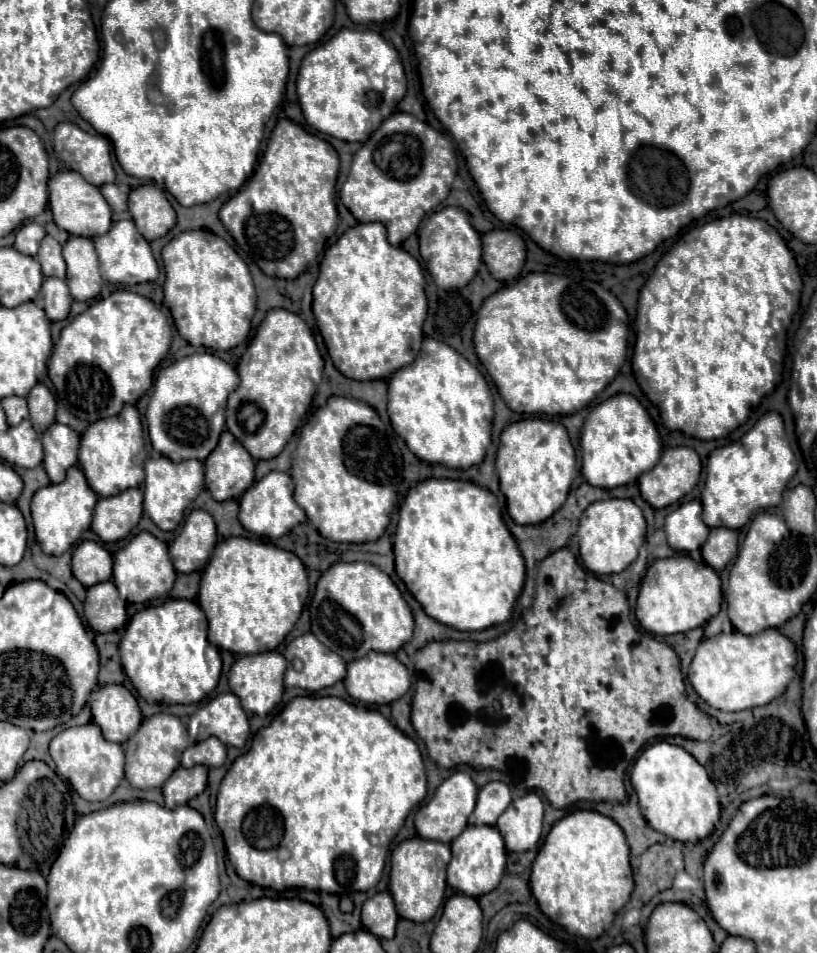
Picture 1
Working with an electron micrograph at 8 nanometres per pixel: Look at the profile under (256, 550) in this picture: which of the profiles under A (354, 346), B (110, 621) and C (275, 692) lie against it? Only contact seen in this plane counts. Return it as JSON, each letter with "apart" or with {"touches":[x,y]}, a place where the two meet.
{"A":"apart","B":"apart","C":{"touches":[257,652]}}

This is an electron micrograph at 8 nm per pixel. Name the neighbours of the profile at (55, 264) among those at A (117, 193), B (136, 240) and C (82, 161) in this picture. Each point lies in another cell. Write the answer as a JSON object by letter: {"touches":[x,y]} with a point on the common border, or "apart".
{"A":"apart","B":"apart","C":"apart"}

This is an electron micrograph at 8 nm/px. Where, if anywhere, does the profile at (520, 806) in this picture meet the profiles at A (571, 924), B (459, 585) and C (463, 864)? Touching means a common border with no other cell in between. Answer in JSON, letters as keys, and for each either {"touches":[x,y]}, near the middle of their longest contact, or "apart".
{"A":{"touches":[540,841]},"B":"apart","C":{"touches":[501,838]}}

